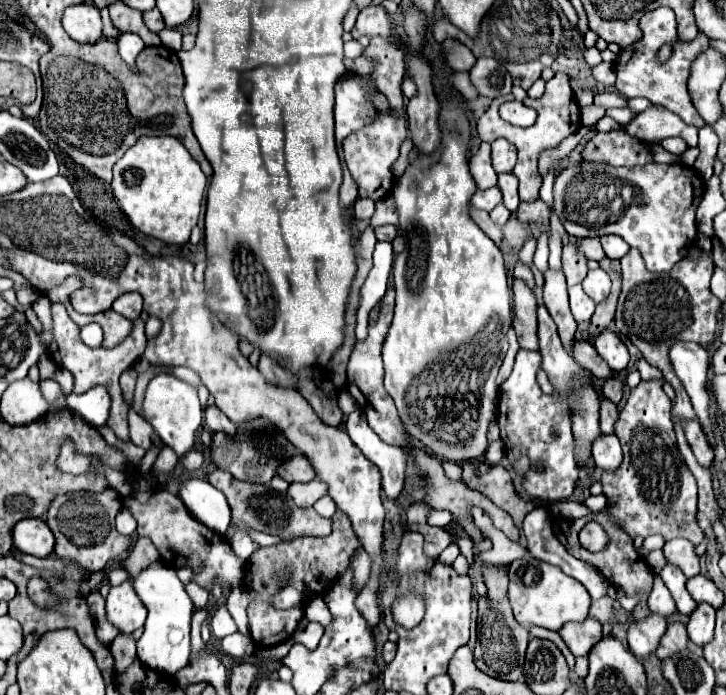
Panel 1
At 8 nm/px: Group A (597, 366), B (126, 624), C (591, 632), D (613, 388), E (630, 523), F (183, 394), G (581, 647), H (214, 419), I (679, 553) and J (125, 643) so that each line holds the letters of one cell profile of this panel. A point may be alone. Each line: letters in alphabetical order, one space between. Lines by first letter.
A
B
C G
D
E
F
H
I
J

